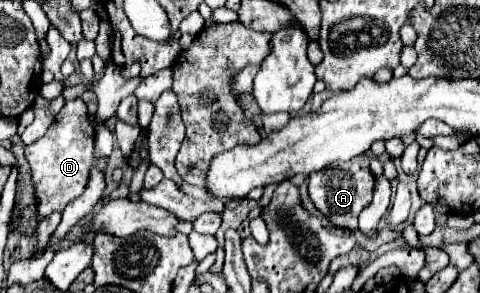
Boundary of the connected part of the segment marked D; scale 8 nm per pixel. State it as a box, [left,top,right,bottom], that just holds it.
[26,98,108,220]

